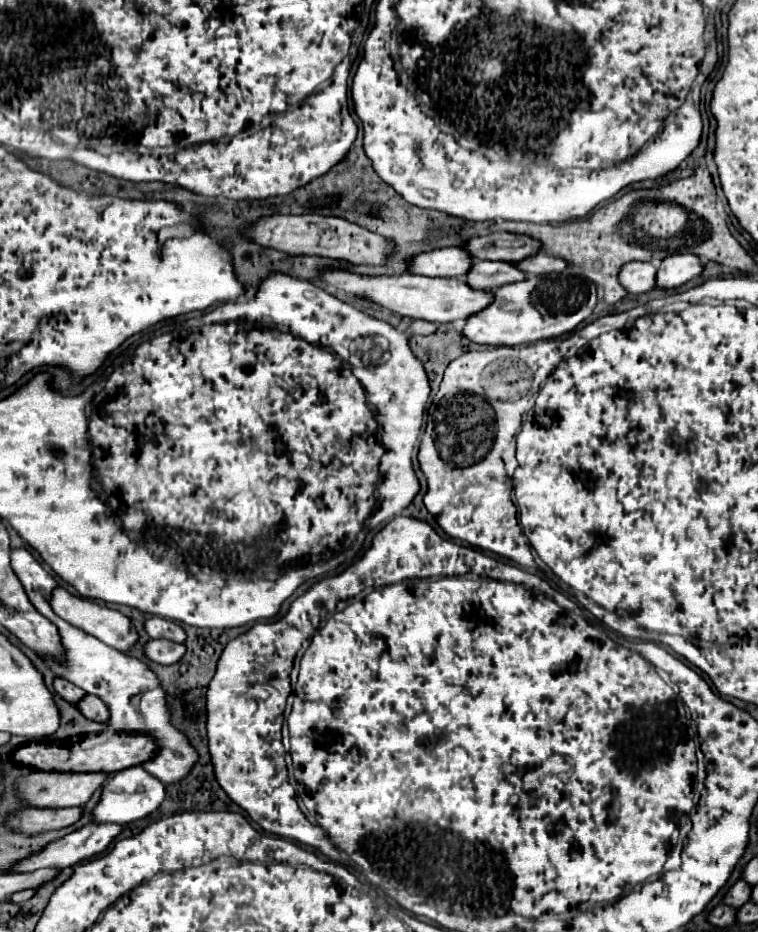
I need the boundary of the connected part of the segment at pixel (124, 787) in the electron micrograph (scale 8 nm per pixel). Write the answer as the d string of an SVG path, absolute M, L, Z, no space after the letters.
M142 766L126 768L124 772L114 774L108 780L108 784L104 786L100 802L94 808L94 822L96 824L106 824L106 822L130 824L130 822L136 822L136 820L146 818L152 812L156 812L160 808L160 804L164 802L164 798L166 798L166 788L158 778L148 774Z

